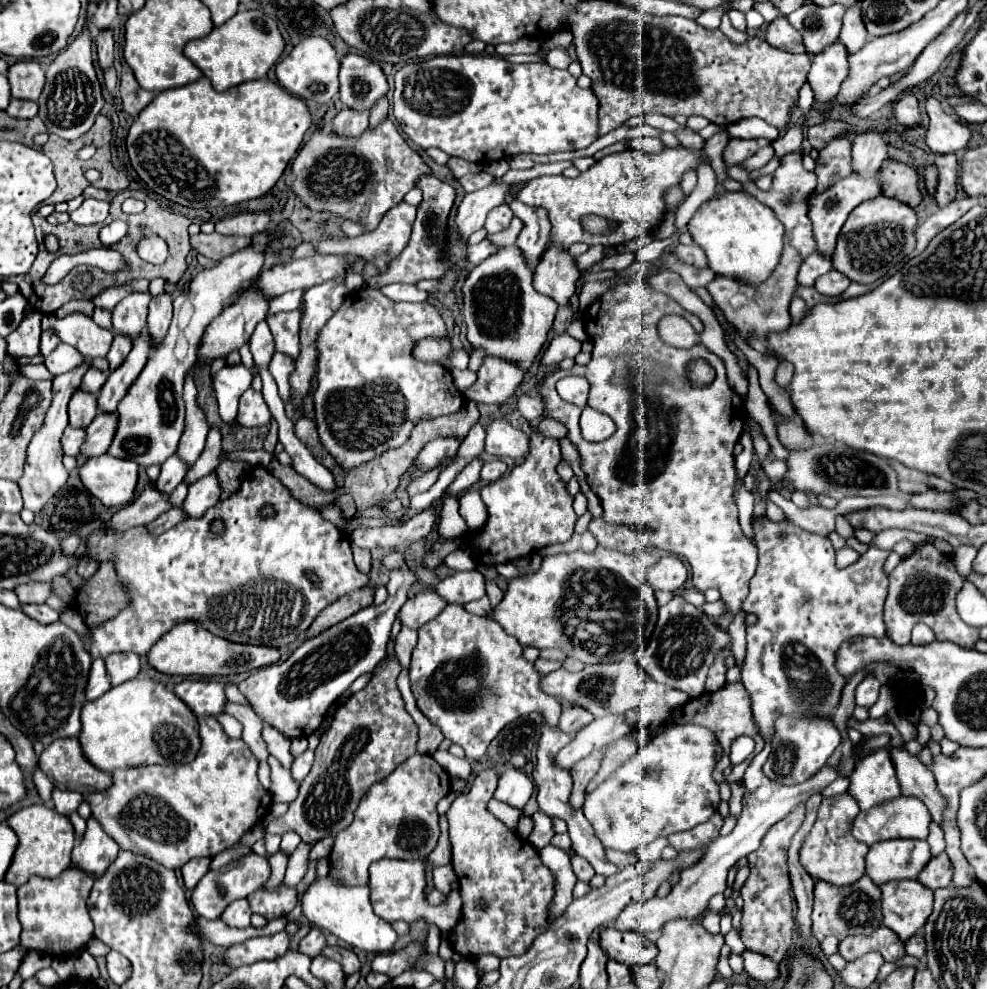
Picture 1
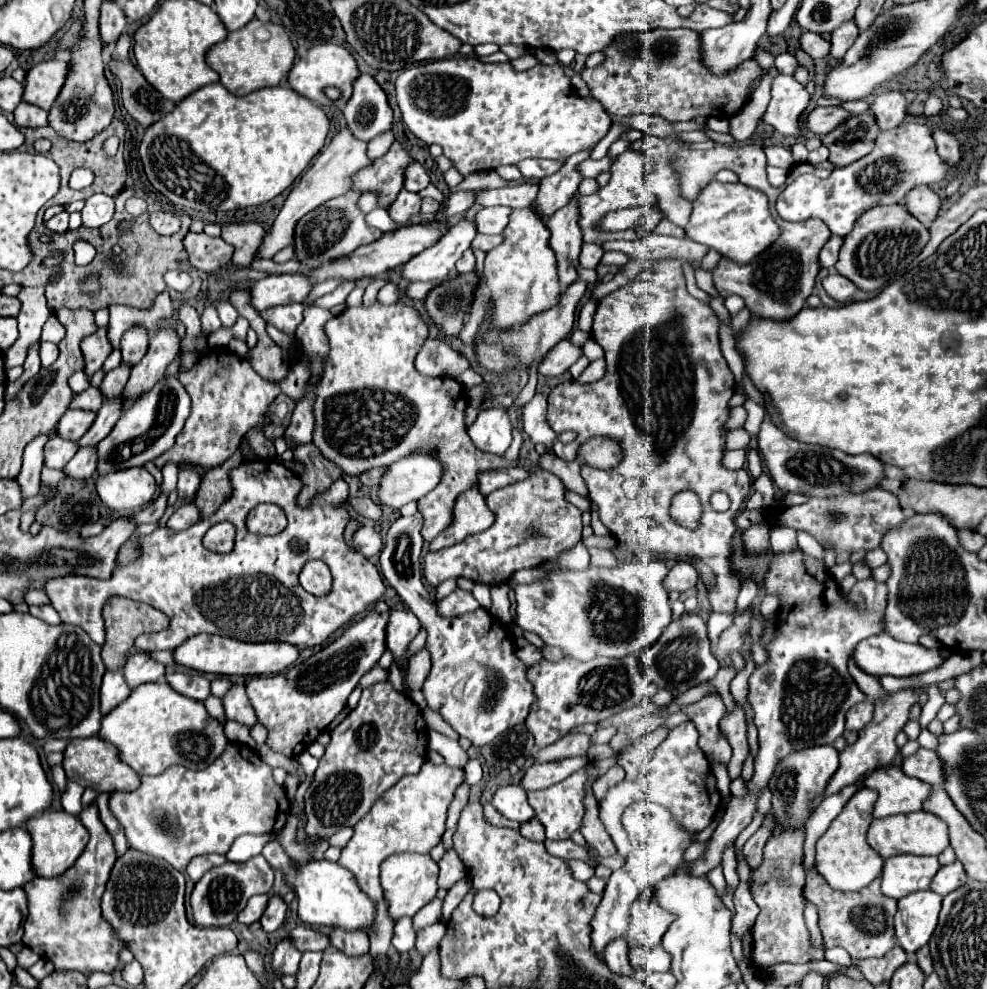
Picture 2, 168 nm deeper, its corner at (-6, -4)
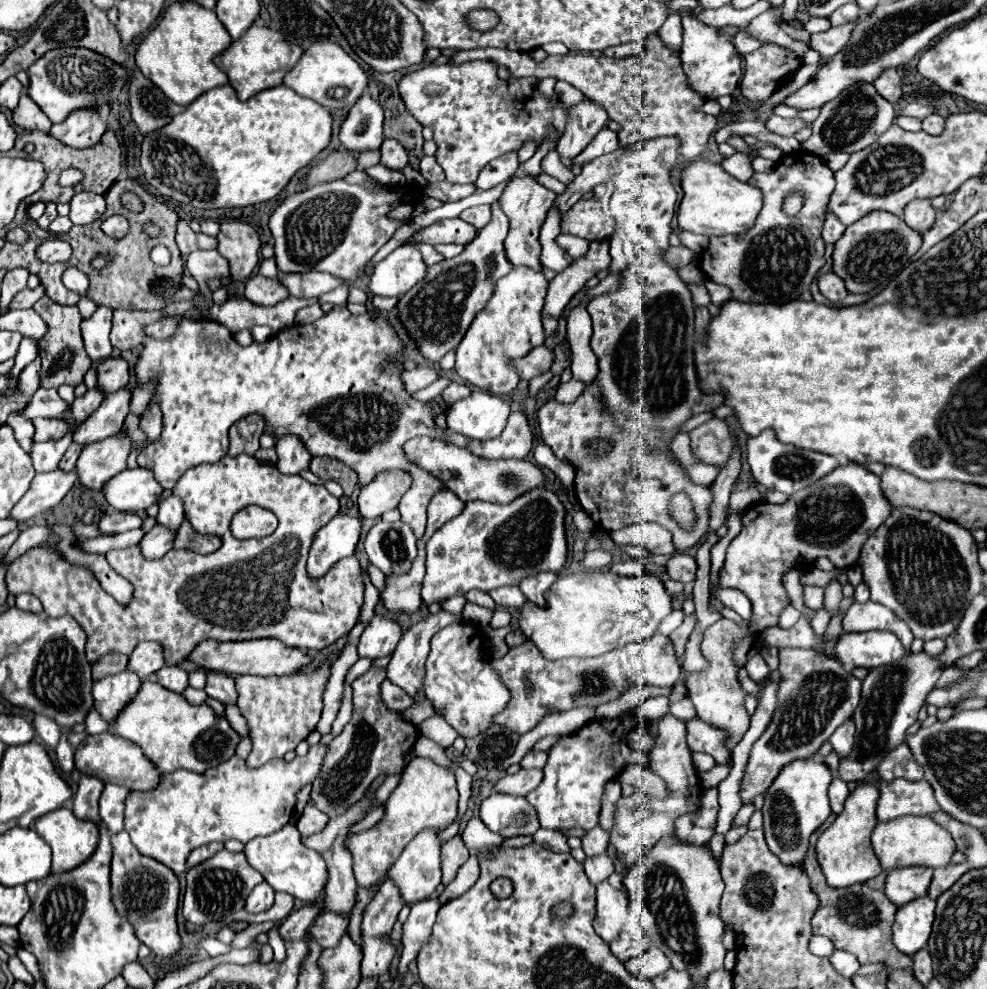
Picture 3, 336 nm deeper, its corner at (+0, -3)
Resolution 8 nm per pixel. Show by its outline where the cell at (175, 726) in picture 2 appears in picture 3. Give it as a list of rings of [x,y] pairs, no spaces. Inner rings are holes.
[[[150,680],[142,682],[138,694],[118,716],[114,730],[122,738],[138,744],[164,774],[180,768],[192,772],[216,768],[234,756],[240,742],[240,734],[224,716],[216,716],[208,704],[194,706],[182,694],[164,690],[164,686]]]

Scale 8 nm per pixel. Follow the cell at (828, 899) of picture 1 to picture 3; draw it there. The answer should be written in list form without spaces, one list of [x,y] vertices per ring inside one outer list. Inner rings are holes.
[[[814,832],[810,838],[810,852],[804,860],[804,872],[810,878],[812,892],[820,898],[820,908],[812,918],[814,934],[826,936],[834,942],[838,950],[846,950],[858,958],[860,964],[872,964],[872,962],[884,962],[890,968],[912,968],[912,956],[902,954],[894,942],[892,942],[892,922],[894,914],[898,910],[896,904],[888,900],[884,894],[884,872],[868,882],[854,884],[850,888],[832,888],[824,882],[824,874],[820,870],[820,864],[816,860],[814,844],[818,840],[820,832]]]

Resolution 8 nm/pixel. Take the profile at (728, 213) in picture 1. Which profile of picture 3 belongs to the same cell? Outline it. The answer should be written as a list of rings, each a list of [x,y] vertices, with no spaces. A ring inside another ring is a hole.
[[[692,160],[682,170],[682,190],[684,196],[678,208],[678,226],[694,234],[704,236],[726,236],[726,234],[744,234],[754,226],[756,216],[762,208],[760,190],[752,188],[730,176],[720,164],[710,160]]]

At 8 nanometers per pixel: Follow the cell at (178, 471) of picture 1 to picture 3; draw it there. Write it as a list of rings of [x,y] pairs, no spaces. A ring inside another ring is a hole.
[[[110,512],[110,514],[104,514],[96,528],[100,534],[120,534],[120,532],[126,532],[126,530],[134,530],[134,528],[140,528],[142,524],[142,518],[136,516],[136,514],[128,514],[128,512]]]

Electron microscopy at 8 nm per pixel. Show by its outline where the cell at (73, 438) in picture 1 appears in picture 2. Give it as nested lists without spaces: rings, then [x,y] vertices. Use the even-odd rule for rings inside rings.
[[[54,437],[46,443],[46,467],[52,467],[52,469],[62,469],[66,467],[66,463],[74,457],[74,453],[78,451],[78,443],[76,441],[68,441],[68,439],[62,439],[62,437]]]

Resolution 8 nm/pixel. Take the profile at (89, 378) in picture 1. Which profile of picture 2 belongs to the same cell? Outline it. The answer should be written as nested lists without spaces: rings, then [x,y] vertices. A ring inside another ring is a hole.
[[[88,387],[86,391],[74,395],[70,407],[78,407],[78,409],[90,409],[90,411],[98,411],[98,407],[102,407],[104,399],[102,399],[102,391],[98,391],[98,387]]]

